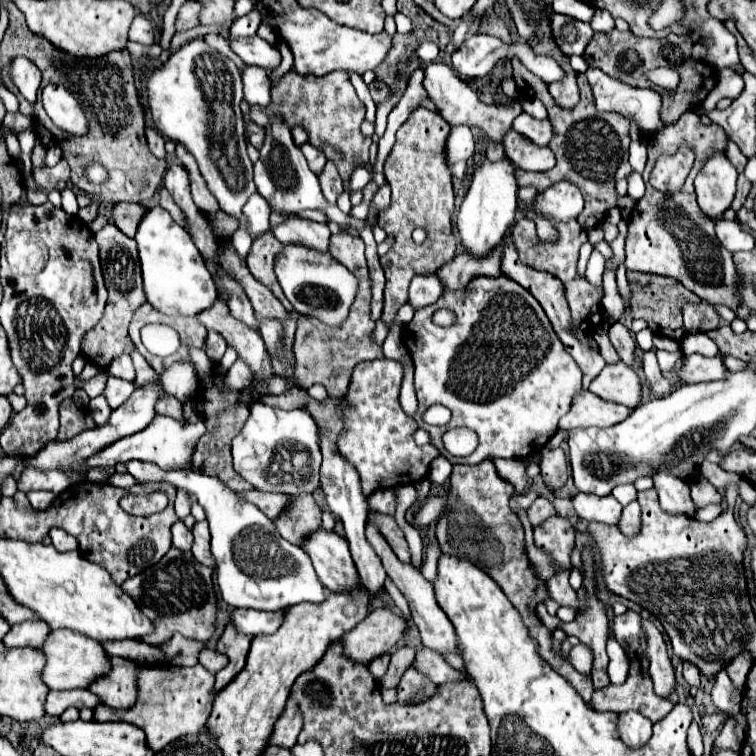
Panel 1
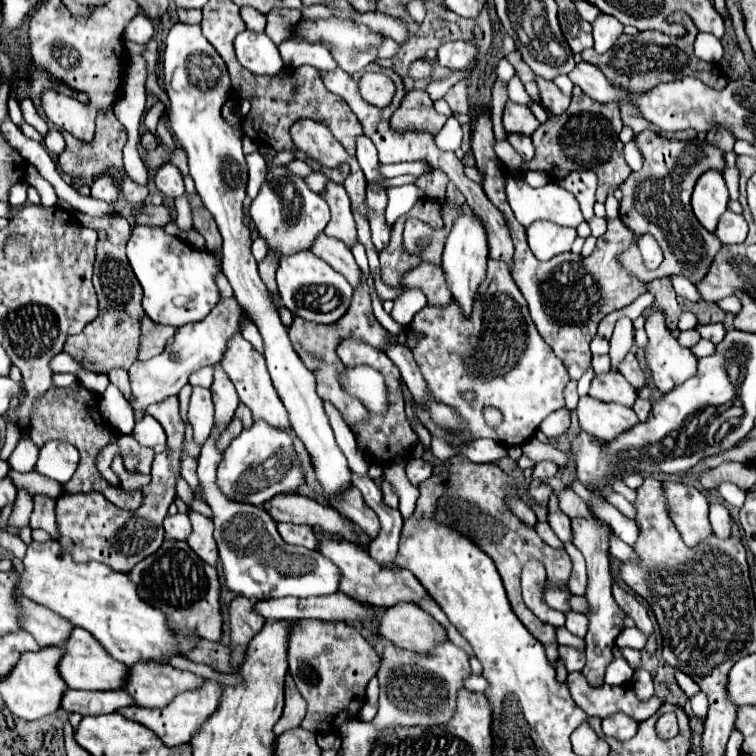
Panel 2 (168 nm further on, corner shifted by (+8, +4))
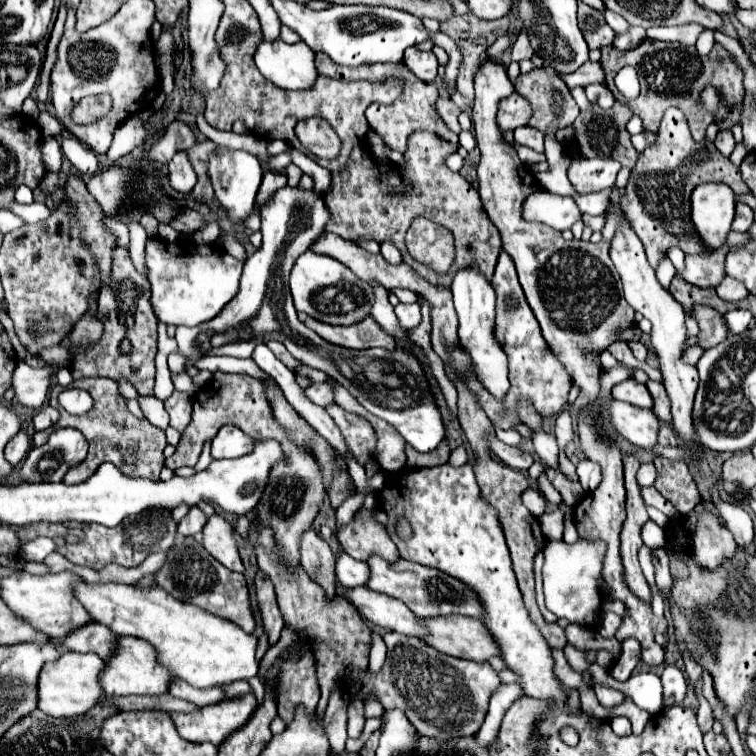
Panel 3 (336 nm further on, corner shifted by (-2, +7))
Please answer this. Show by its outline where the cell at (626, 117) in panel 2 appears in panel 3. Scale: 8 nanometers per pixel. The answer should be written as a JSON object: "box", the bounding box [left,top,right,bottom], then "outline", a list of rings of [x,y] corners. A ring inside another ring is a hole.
{"box":[602,39,744,141],"outline":[[[644,39],[638,47],[628,49],[628,51],[618,51],[616,47],[604,47],[602,49],[602,67],[606,73],[606,85],[608,89],[614,89],[614,77],[616,73],[624,67],[624,65],[632,65],[638,71],[638,79],[640,79],[640,97],[634,101],[626,101],[622,99],[630,111],[634,115],[638,115],[642,119],[643,127],[650,131],[658,131],[662,115],[668,107],[680,107],[684,113],[690,133],[695,141],[702,141],[706,127],[714,121],[714,115],[708,115],[708,111],[704,111],[700,107],[698,94],[704,87],[712,85],[724,99],[724,103],[734,105],[740,103],[744,99],[744,71],[736,65],[734,57],[722,47],[722,45],[714,45],[714,49],[708,55],[698,55],[696,47],[684,47],[684,45],[676,45],[676,43],[664,43],[664,41],[652,41],[652,39]]]}

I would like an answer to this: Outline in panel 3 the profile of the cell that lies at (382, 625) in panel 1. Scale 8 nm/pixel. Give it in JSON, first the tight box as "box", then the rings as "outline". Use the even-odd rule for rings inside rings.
{"box":[422,615,500,661],"outline":[[[448,615],[422,619],[422,625],[430,631],[424,641],[440,653],[470,661],[488,661],[490,657],[500,655],[500,645],[480,619]]]}

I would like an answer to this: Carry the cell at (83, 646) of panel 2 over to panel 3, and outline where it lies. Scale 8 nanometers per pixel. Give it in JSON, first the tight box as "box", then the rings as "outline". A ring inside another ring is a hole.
{"box":[100,637,174,697],"outline":[[[120,637],[116,653],[106,659],[106,669],[100,675],[100,683],[108,697],[118,695],[162,695],[168,691],[174,673],[158,663],[156,649],[138,637]]]}

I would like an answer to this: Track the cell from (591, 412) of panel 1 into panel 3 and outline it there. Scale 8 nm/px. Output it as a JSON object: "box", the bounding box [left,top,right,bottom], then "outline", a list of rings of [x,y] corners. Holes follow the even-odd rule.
{"box":[604,401,660,449],"outline":[[[610,401],[604,405],[604,413],[610,427],[636,447],[648,449],[656,445],[660,423],[652,409],[638,409],[624,401]]]}

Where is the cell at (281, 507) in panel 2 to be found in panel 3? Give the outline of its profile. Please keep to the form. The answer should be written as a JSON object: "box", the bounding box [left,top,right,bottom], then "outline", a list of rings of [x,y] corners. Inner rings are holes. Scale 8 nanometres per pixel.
{"box":[338,509,400,563],"outline":[[[376,509],[364,511],[362,515],[354,517],[350,525],[338,529],[338,541],[342,549],[354,559],[366,561],[368,557],[378,555],[388,563],[396,563],[400,559],[400,553],[388,537],[384,525],[374,521],[374,511]]]}

